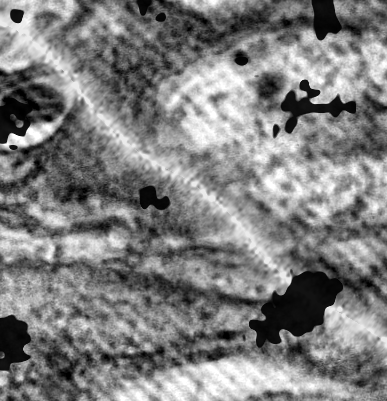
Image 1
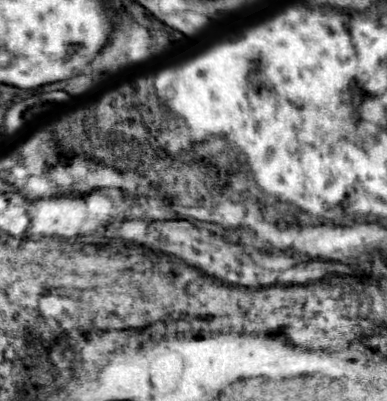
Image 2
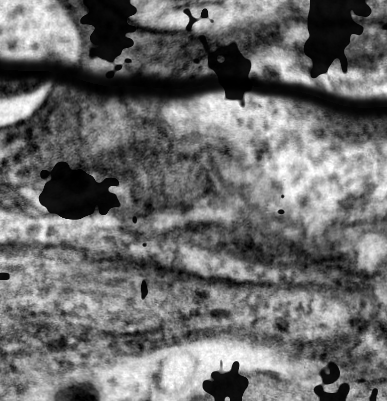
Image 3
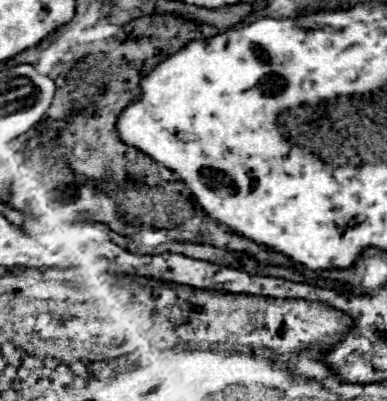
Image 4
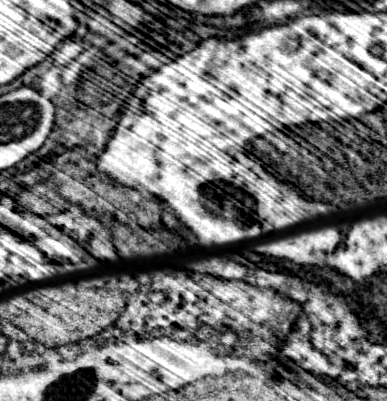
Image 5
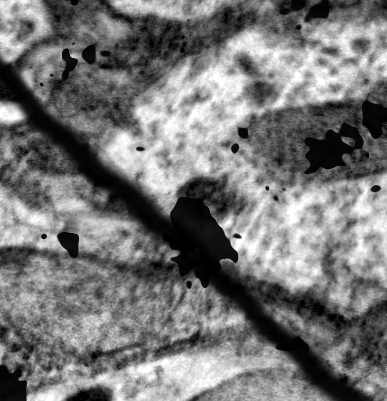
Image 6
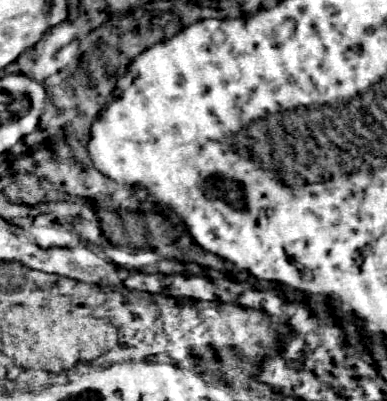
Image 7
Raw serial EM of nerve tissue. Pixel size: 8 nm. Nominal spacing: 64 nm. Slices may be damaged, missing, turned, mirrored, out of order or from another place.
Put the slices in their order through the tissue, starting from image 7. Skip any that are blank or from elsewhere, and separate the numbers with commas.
7, 5, 6, 4, 3, 1, 2

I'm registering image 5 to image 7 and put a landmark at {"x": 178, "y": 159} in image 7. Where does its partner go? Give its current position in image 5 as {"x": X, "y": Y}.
{"x": 182, "y": 171}

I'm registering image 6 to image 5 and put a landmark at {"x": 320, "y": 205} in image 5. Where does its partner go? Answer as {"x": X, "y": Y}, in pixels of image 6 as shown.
{"x": 298, "y": 185}

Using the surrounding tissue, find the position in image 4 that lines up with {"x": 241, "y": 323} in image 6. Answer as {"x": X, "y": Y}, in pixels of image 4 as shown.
{"x": 221, "y": 341}

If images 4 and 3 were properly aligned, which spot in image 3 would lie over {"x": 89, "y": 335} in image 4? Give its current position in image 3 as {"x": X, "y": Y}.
{"x": 88, "y": 312}

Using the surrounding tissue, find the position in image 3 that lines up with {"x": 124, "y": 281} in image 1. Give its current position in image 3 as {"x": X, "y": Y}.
{"x": 119, "y": 259}

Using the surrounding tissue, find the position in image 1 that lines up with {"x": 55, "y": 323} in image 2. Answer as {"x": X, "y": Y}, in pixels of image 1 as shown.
{"x": 79, "y": 343}

